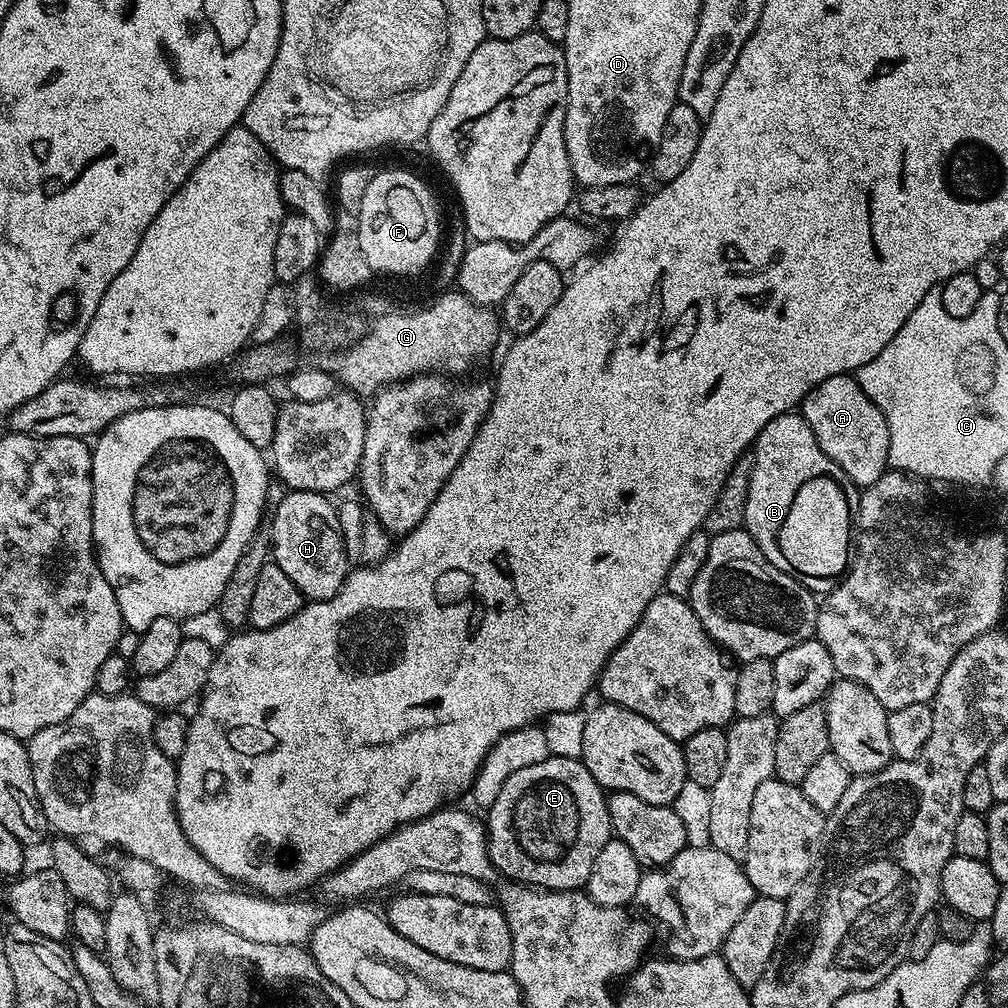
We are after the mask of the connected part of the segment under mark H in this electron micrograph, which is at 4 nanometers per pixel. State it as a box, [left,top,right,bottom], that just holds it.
[271,491,350,601]

